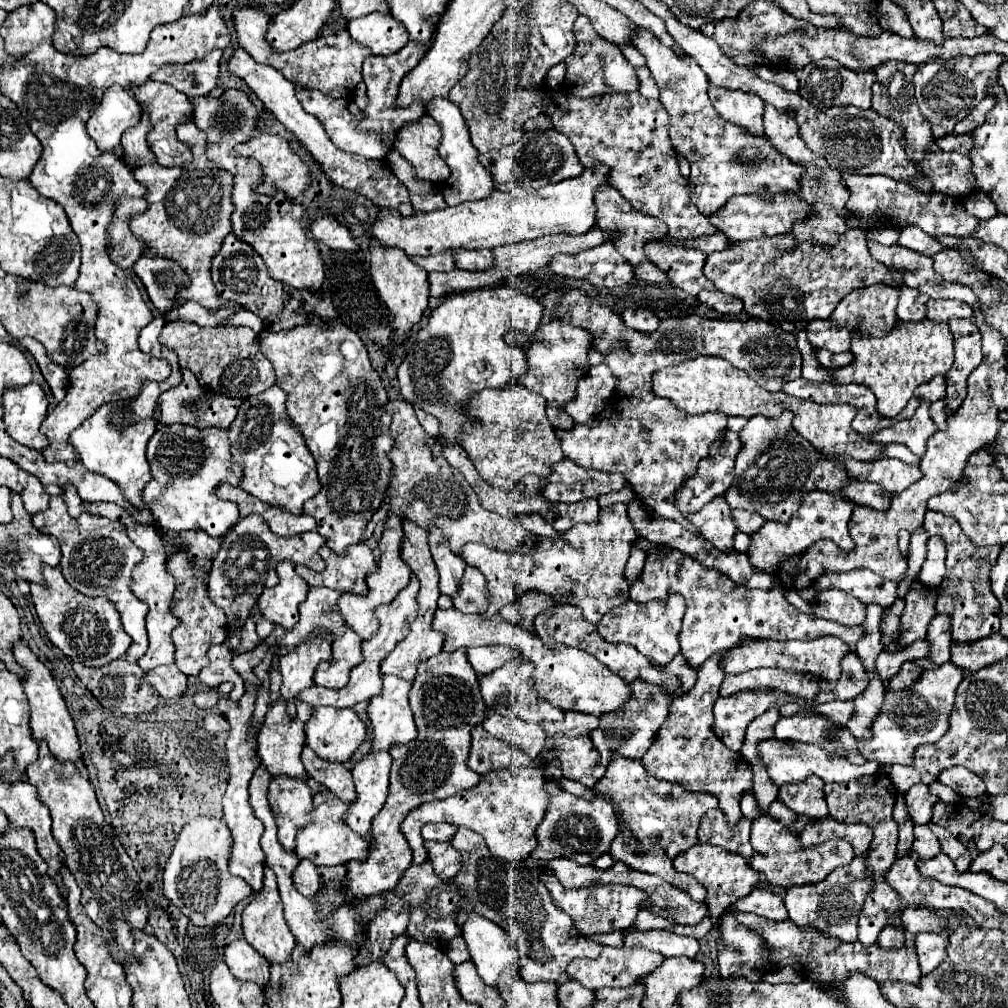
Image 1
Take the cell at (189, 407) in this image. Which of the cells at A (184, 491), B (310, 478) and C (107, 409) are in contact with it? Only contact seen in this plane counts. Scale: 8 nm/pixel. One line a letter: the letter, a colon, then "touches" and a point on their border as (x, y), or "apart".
A: touches (191, 425)
B: touches (236, 414)
C: touches (165, 391)

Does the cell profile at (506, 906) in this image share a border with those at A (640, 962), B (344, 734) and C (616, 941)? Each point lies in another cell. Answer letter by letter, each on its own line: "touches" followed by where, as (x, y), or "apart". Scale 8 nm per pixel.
A: touches (582, 958)
B: apart
C: touches (596, 941)

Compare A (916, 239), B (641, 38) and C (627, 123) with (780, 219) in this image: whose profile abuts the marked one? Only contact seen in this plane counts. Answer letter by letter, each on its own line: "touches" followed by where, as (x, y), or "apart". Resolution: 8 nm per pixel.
A: apart
B: touches (731, 197)
C: touches (711, 223)

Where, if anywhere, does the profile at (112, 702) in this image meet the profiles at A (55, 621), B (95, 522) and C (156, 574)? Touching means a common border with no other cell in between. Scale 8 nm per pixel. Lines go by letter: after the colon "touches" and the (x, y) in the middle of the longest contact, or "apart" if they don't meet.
A: touches (97, 666)
B: touches (130, 661)
C: touches (141, 667)

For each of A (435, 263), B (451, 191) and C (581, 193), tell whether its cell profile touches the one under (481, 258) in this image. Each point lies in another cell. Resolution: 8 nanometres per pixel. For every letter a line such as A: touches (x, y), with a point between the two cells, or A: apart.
A: touches (454, 259)
B: apart
C: touches (472, 249)

